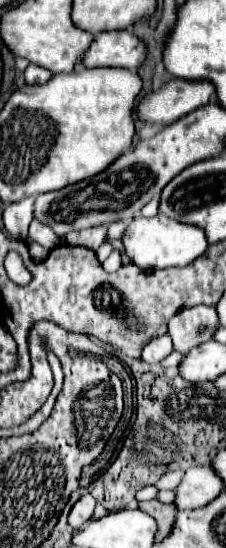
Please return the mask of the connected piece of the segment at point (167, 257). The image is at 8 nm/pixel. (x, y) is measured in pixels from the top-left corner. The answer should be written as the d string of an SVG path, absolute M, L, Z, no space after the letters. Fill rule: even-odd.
M165 215L155 217L133 217L123 233L123 251L143 271L155 271L165 267L183 267L189 265L193 259L207 251L207 239L203 229L191 227L185 223L177 223L167 219Z

